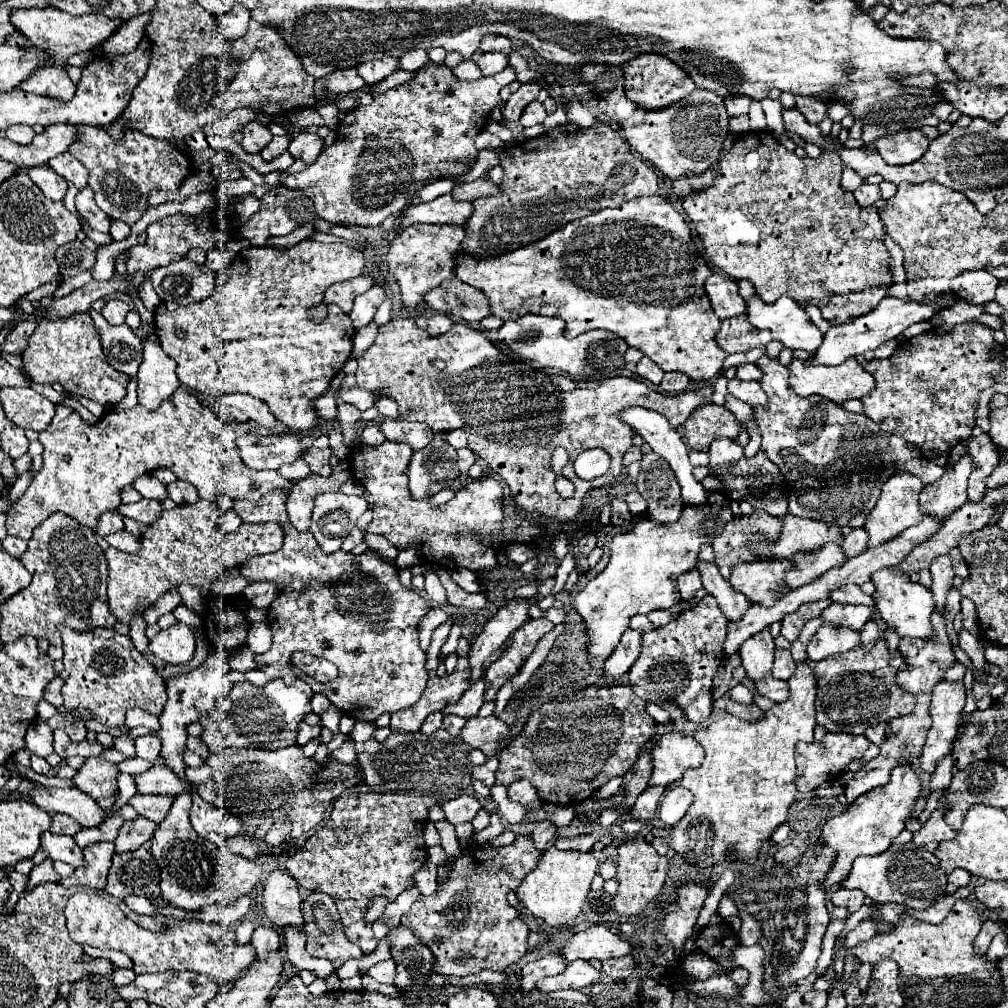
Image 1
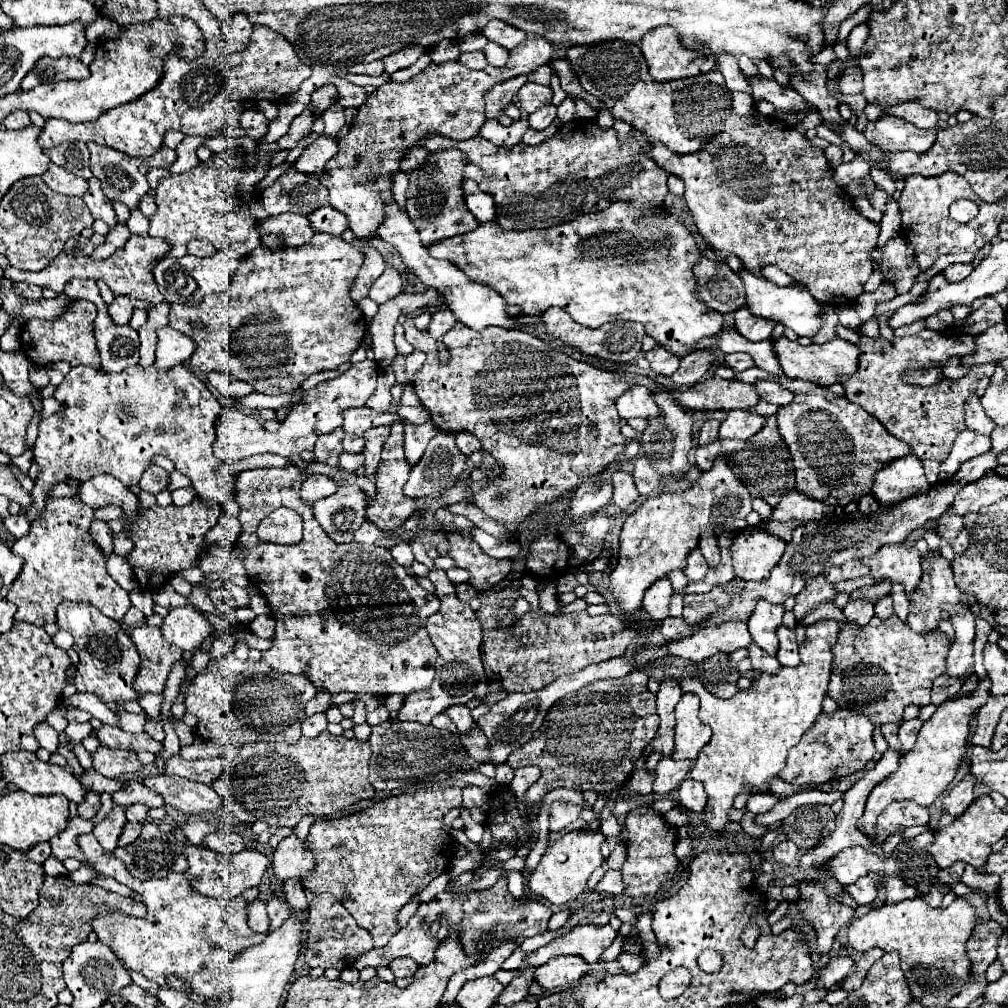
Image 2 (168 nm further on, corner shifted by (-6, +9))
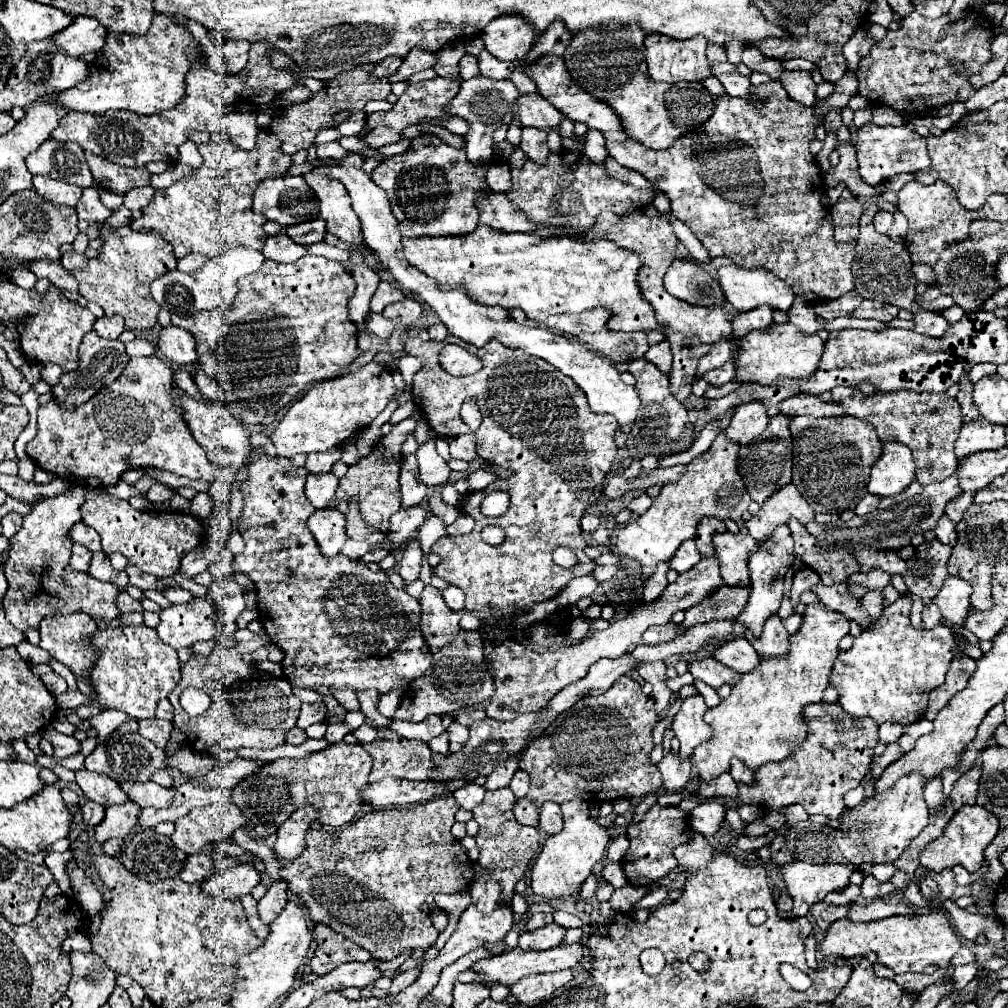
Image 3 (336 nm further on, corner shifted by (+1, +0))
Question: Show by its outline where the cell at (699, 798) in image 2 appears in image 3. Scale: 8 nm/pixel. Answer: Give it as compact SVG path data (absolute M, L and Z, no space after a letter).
M718 802L698 804L690 814L690 824L696 832L702 832L704 836L710 836L710 834L718 832L718 828L724 820L724 812L726 812L726 808Z

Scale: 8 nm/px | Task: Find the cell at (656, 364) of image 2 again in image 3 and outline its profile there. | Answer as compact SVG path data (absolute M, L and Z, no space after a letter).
M662 340L660 344L656 344L656 346L652 346L646 354L644 354L644 358L648 360L648 362L652 362L660 372L670 372L670 368L672 368L672 352L670 352L670 342L668 340Z

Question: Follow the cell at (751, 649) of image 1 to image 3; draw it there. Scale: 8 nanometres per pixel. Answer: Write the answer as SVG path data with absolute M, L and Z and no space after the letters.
M780 526L776 528L776 532L772 532L772 536L768 538L768 544L764 544L758 552L752 552L752 556L748 558L748 568L750 568L750 596L746 606L742 608L742 612L736 616L736 622L748 630L754 638L760 636L764 622L778 612L780 602L782 602L782 584L784 584L784 574L788 572L788 568L794 562L794 544L792 544L792 536L788 532L788 526Z

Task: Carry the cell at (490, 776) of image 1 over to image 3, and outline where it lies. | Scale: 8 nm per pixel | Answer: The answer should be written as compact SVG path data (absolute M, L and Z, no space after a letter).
M452 722L452 726L448 728L448 736L450 736L450 752L458 752L468 742L468 728L458 722Z

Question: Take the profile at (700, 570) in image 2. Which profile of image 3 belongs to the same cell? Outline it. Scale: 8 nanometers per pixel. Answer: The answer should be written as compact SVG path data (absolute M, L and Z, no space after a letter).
M686 540L686 542L676 550L676 556L672 558L670 568L676 570L678 574L684 574L684 572L688 572L690 568L694 568L700 560L702 560L702 556L696 552L694 540Z

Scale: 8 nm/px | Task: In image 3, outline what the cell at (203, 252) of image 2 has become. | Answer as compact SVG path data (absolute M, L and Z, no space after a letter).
M188 254L184 258L178 260L178 270L182 272L194 272L196 268L200 268L208 258L204 254Z

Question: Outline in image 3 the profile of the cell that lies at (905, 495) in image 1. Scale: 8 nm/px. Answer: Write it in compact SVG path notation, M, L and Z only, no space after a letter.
M884 444L884 452L880 460L872 466L868 492L876 494L878 498L888 498L904 488L908 488L914 480L914 458L908 446L904 444Z

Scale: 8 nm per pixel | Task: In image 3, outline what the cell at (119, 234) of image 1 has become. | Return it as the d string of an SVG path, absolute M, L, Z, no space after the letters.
M98 188L98 192L100 192L100 200L102 200L102 204L108 208L108 210L112 210L112 212L116 212L120 206L122 206L122 196L116 196L114 192L102 192L100 188Z

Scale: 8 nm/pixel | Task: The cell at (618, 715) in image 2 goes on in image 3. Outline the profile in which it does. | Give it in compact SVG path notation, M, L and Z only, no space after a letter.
M620 676L610 690L600 696L586 696L578 700L570 710L560 714L538 738L534 738L524 750L518 766L530 774L530 790L524 798L516 800L514 816L524 826L538 826L540 806L544 802L562 804L566 800L586 800L590 804L612 802L618 798L642 798L646 794L660 790L660 772L648 762L652 744L652 730L658 718L652 712L652 698L642 692L642 686L630 676Z

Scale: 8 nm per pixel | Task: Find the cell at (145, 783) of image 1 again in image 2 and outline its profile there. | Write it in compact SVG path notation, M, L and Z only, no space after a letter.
M173 755L167 761L167 775L179 775L197 783L207 783L211 785L223 771L227 769L229 761L225 757L215 757L215 759L197 759L197 761L185 761L179 755Z

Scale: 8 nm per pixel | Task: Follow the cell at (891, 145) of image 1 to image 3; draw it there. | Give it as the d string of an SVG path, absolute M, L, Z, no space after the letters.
M866 124L858 130L856 150L858 150L858 172L860 172L862 180L870 186L880 184L880 182L892 178L894 174L924 170L930 164L926 140L922 136L918 136L914 130L910 130L908 126L894 128L894 126Z

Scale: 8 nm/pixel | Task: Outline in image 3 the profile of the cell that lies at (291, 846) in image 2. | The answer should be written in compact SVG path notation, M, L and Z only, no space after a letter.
M300 808L294 812L294 816L290 816L278 830L276 830L276 846L274 846L274 854L282 864L288 864L292 860L296 860L304 848L306 848L306 830L310 826L310 822L316 820L316 814L312 812L312 808Z

